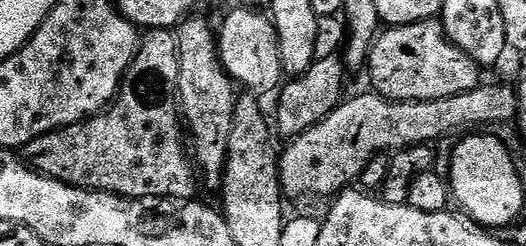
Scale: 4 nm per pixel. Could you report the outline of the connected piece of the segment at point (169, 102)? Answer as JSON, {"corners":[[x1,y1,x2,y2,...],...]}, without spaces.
{"corners":[[171,29,148,30,111,106,93,118,76,122,73,126,64,126,61,130,51,130,49,134,35,138,31,144,23,147,22,157,38,173,71,186,120,194,124,198,195,199,197,175,186,153,186,134,178,109,177,88,178,48,175,33]]}

